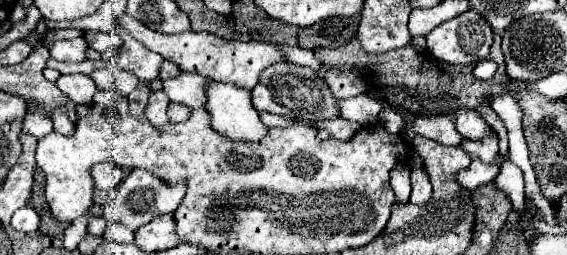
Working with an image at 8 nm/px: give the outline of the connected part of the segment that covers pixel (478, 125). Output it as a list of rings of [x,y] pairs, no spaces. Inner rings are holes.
[[[457,109],[455,111],[455,127],[467,139],[479,139],[489,133],[487,121],[473,109]]]

